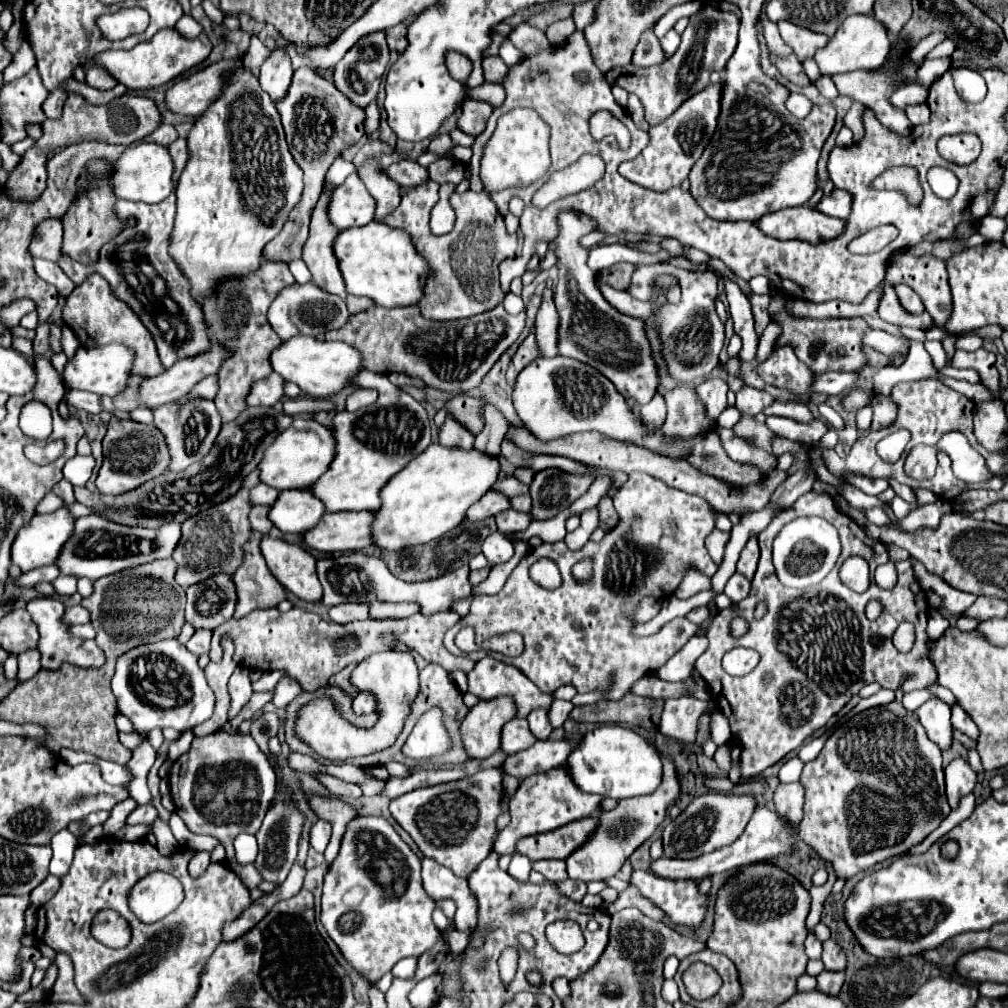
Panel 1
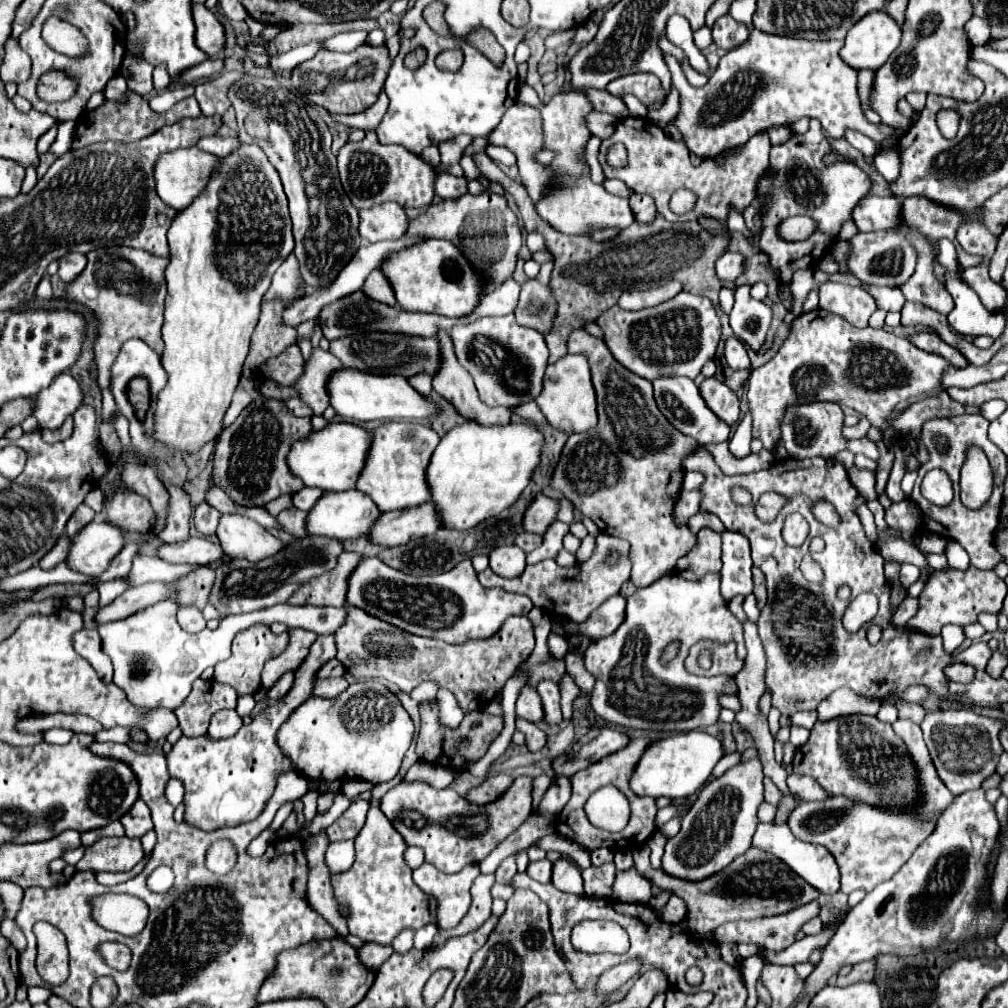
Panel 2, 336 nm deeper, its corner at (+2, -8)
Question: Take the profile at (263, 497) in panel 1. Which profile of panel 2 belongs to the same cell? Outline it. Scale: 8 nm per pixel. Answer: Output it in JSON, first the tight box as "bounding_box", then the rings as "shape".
{"bounding_box":[293,488,321,510],"shape":[[[303,488],[299,492],[293,494],[293,504],[299,508],[299,510],[311,510],[311,506],[315,506],[317,498],[321,498],[321,490],[313,490],[313,488]]]}

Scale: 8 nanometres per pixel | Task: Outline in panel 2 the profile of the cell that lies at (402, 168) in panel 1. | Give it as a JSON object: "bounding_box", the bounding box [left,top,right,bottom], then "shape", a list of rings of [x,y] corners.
{"bounding_box":[435,168,467,198],"shape":[[[437,168],[437,180],[435,180],[435,192],[441,196],[441,198],[459,198],[463,194],[467,194],[467,180],[461,176],[451,176],[447,172],[441,172]]]}

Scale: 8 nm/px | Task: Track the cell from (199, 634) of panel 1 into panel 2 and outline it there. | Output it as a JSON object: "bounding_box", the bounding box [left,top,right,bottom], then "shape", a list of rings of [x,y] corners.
{"bounding_box":[177,606,205,632],"shape":[[[179,606],[177,622],[185,632],[201,632],[205,628],[203,612],[195,606]]]}

